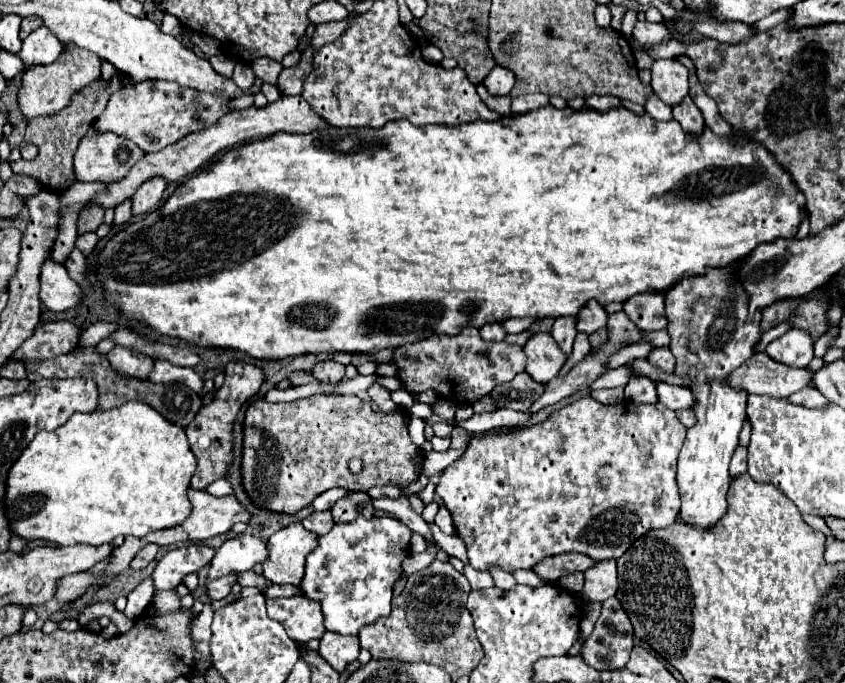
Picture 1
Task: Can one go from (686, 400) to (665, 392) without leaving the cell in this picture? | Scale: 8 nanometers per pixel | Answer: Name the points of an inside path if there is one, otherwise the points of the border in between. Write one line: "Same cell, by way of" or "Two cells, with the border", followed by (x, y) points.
Same cell, by way of (677, 405)

